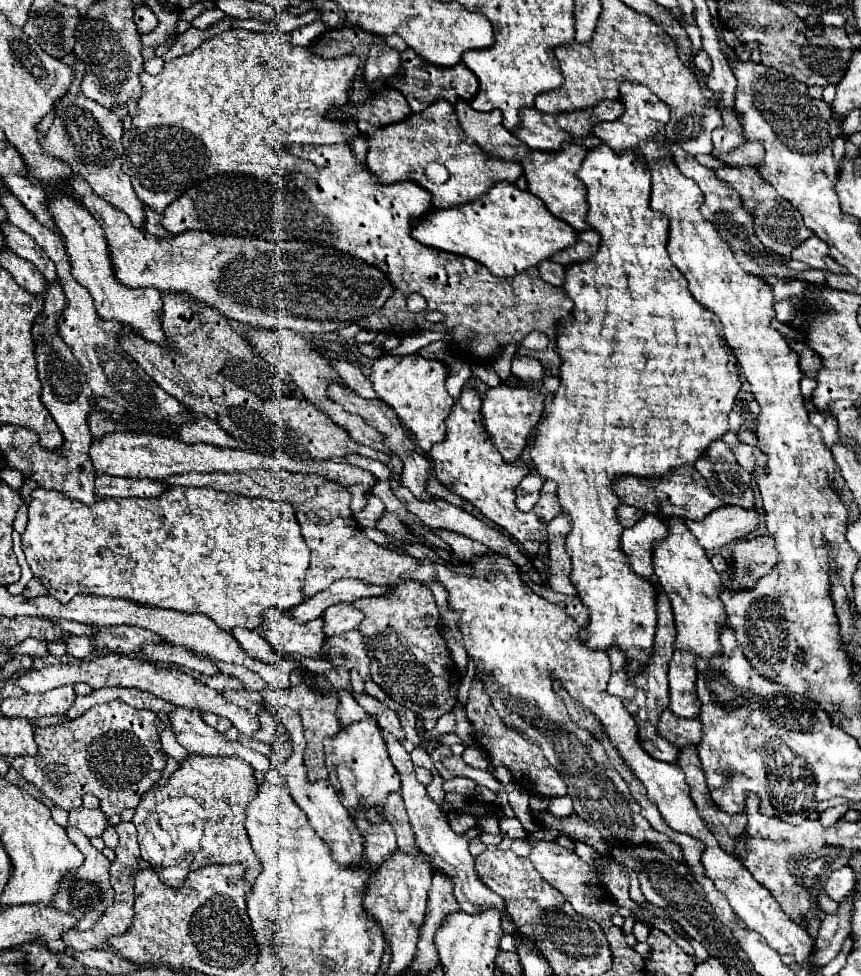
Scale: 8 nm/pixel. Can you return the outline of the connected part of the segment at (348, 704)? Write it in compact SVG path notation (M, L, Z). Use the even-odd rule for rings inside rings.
M340 692L340 706L338 706L338 718L340 724L346 726L350 722L358 722L358 718L366 718L366 710L362 710L358 704L354 704L354 698L346 692Z

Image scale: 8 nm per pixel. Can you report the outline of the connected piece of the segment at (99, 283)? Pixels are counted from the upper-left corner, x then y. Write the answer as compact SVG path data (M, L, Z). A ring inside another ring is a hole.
M60 192L50 200L50 214L54 216L54 222L60 228L60 234L64 236L66 252L72 262L72 276L90 292L100 318L120 320L124 326L130 326L136 334L146 336L146 340L168 346L160 324L160 292L156 288L126 288L114 278L104 230L98 226L94 218L90 218L90 212L84 206L78 206L78 202L70 198L70 194Z

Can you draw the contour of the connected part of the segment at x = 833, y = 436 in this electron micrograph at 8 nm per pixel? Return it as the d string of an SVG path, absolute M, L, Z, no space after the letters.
M812 412L810 414L810 422L814 424L814 426L818 426L818 430L822 432L822 436L824 436L824 442L828 444L828 446L832 446L836 440L838 440L838 422L834 420L834 416L832 414L828 414L828 412Z

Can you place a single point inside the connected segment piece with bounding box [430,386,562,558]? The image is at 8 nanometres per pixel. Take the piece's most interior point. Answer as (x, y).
(467, 455)

